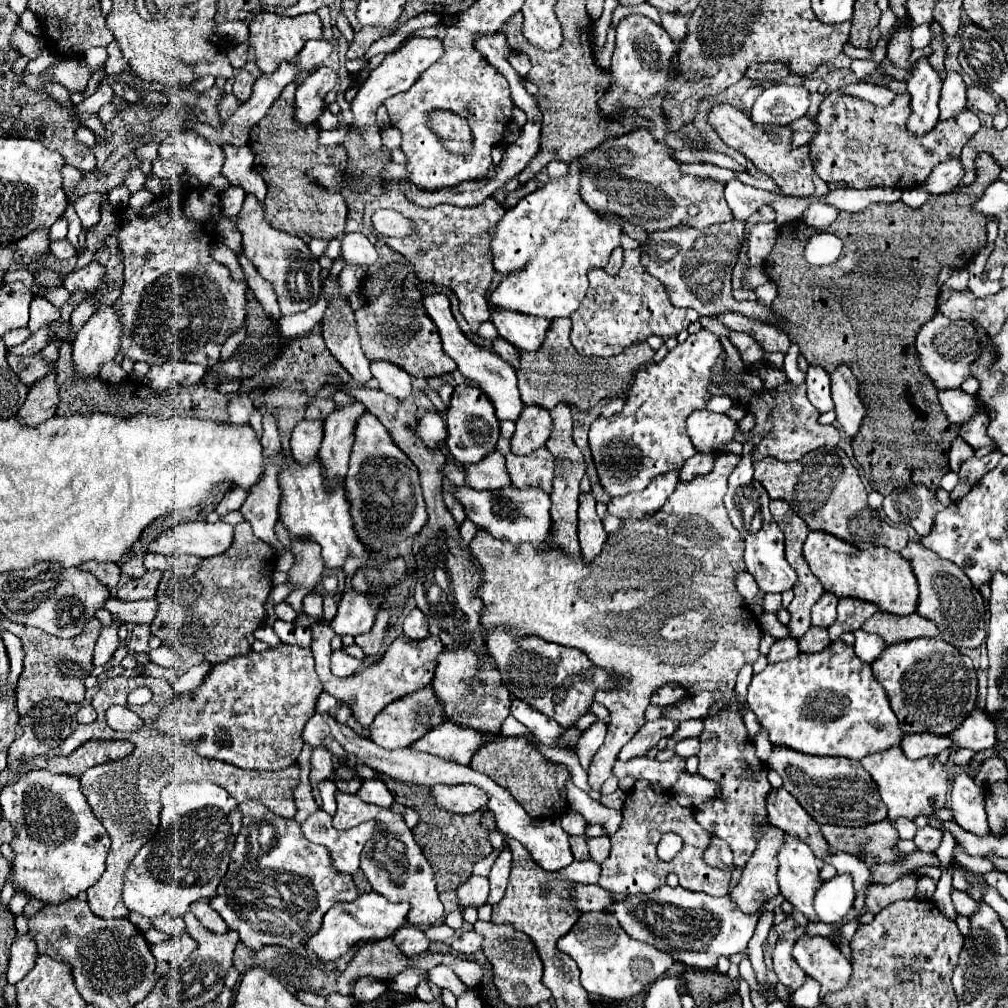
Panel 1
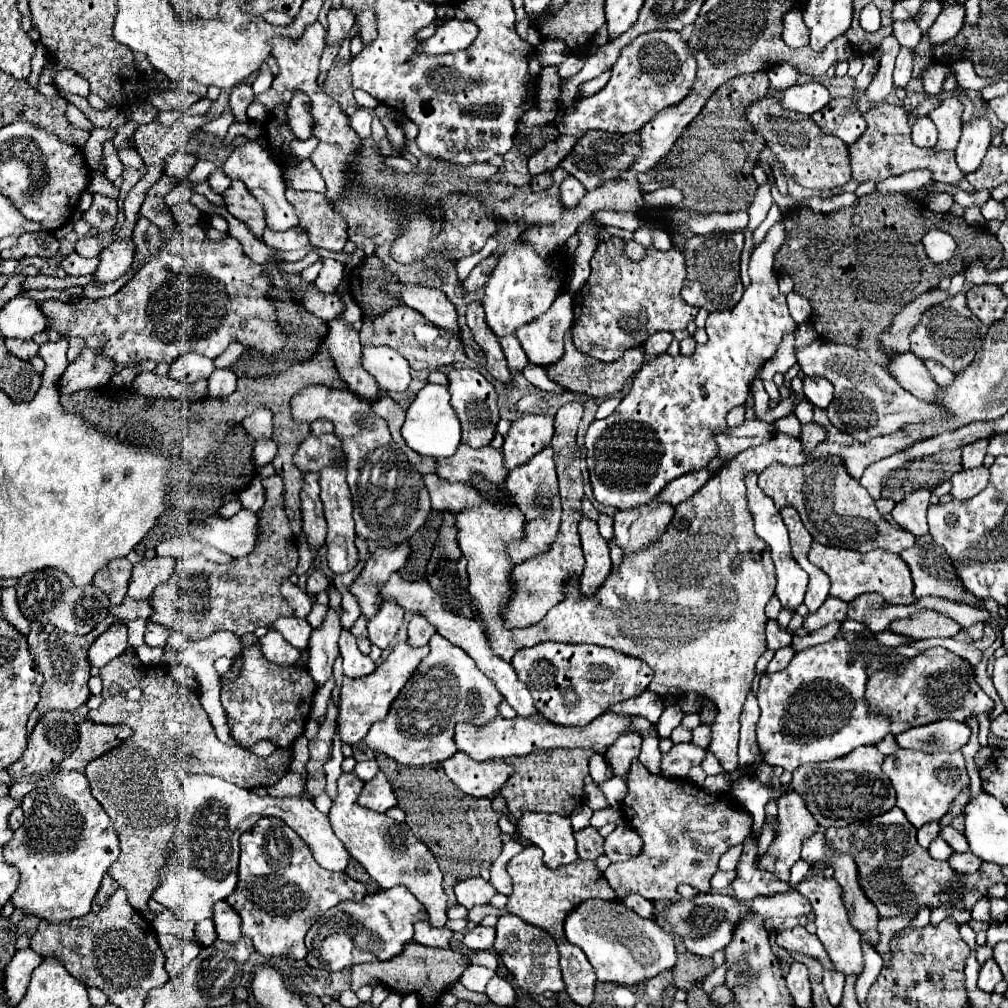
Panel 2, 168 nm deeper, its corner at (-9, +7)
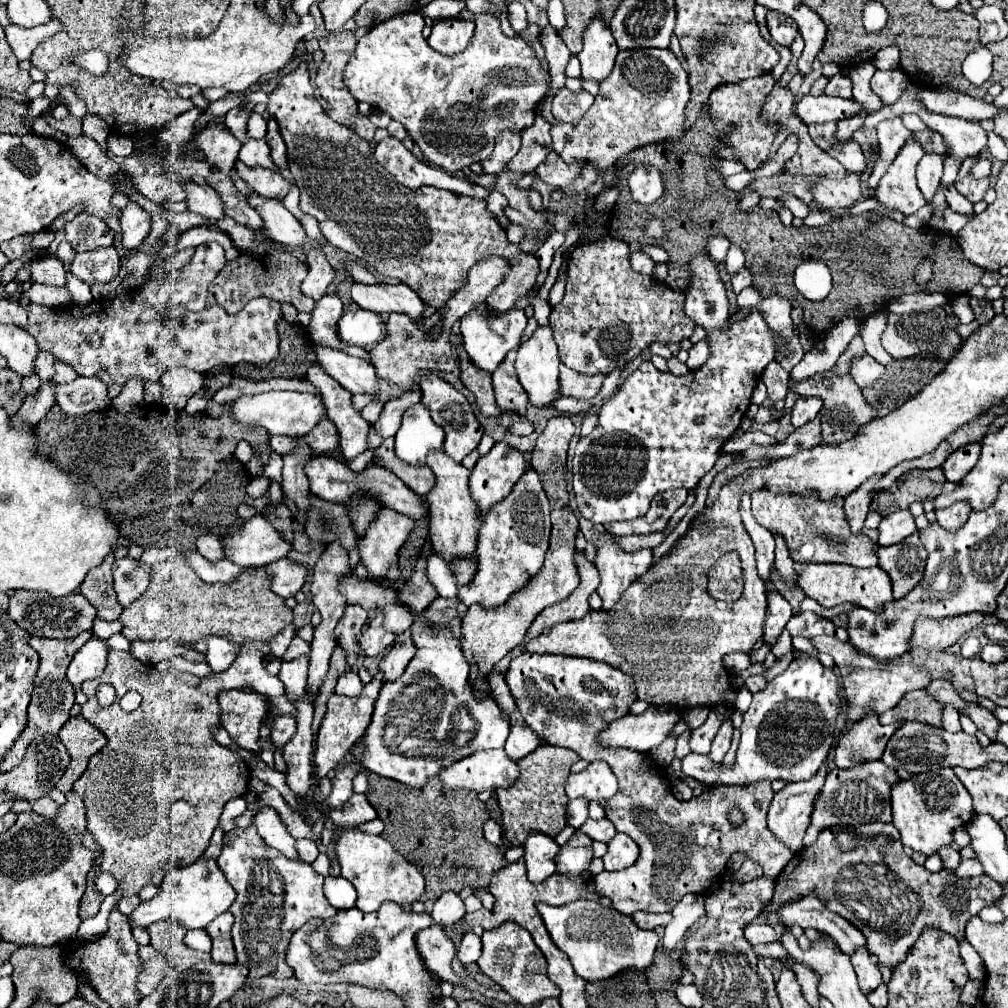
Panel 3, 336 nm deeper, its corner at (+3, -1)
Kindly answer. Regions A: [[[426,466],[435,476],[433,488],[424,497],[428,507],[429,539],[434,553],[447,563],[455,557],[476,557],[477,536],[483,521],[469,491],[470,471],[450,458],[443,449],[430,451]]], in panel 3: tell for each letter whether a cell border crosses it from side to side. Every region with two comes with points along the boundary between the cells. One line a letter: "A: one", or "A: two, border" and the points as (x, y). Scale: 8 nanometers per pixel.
A: one

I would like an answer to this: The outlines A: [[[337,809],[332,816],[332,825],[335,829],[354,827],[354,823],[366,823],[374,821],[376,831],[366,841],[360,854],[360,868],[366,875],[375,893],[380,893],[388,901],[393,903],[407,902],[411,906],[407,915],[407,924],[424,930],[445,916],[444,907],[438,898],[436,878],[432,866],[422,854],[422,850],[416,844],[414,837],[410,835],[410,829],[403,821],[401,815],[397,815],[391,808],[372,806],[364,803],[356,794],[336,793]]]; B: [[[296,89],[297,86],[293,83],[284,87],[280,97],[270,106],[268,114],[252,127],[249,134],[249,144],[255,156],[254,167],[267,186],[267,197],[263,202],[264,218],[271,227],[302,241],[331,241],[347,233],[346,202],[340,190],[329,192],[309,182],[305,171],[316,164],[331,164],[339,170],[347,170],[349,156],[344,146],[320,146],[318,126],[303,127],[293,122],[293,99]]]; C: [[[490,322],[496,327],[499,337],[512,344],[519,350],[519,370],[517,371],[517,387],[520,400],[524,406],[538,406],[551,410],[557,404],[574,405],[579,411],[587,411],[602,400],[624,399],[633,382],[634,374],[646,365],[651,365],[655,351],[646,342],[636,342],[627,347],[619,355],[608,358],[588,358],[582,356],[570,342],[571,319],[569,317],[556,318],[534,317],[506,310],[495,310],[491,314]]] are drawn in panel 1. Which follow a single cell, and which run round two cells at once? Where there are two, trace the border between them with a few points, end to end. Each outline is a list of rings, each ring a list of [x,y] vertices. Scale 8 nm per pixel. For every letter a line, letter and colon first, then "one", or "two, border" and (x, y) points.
A: one
B: one
C: two, border (552, 320), (547, 328), (543, 343), (537, 350), (519, 351)

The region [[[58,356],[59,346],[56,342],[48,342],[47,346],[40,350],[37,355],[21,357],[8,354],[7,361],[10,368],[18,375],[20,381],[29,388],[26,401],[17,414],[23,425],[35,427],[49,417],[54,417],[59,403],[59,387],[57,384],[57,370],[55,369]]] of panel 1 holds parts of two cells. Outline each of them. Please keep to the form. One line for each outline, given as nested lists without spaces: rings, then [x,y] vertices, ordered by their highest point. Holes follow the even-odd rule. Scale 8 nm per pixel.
[[[48,342],[47,346],[37,355],[21,357],[8,354],[7,361],[20,381],[30,388],[50,372],[51,367],[55,366],[58,356],[59,346],[56,342]]]
[[[53,366],[43,379],[31,385],[26,401],[17,417],[21,419],[23,425],[35,427],[49,417],[54,417],[58,403],[57,370]]]

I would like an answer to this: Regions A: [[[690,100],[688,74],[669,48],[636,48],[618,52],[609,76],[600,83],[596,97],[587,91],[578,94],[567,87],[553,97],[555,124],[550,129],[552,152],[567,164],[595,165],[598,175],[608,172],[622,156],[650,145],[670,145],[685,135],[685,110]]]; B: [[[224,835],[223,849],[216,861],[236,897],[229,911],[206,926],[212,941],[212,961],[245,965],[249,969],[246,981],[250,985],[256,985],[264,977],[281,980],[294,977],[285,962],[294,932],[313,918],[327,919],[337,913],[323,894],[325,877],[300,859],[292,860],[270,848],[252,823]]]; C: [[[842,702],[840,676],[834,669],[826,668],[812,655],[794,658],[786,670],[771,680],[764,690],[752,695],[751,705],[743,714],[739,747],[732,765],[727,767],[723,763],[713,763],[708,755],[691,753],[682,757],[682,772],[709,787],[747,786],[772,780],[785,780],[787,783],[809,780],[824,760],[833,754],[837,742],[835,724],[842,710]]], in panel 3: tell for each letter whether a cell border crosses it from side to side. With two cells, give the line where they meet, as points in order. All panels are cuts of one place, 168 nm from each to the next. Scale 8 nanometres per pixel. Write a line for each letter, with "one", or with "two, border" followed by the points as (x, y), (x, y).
A: two, border (594, 97), (592, 104), (576, 123), (556, 121)
B: two, border (229, 910), (233, 917), (231, 927), (232, 944), (238, 962)
C: one

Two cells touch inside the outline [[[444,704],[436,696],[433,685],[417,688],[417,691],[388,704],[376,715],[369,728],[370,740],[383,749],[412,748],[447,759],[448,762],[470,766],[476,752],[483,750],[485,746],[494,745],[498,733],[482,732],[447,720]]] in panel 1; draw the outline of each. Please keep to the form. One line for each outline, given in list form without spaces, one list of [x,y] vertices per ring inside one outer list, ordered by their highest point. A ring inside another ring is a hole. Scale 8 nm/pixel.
[[[433,685],[417,688],[417,691],[400,697],[395,702],[388,704],[376,715],[370,724],[370,740],[383,749],[392,750],[398,748],[411,748],[426,732],[432,731],[447,721],[444,704],[436,696]]]
[[[447,720],[426,732],[411,748],[447,759],[448,762],[470,766],[475,753],[485,746],[494,745],[497,739],[498,733],[482,732]]]

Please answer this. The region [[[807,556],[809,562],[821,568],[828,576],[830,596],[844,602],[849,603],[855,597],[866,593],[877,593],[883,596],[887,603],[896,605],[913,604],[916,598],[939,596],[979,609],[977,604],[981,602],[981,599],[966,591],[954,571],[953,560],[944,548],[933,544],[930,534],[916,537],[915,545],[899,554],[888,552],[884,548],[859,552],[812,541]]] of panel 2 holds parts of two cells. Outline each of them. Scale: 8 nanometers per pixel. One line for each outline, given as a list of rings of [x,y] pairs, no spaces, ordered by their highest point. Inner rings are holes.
[[[930,534],[916,537],[915,545],[900,552],[899,557],[910,568],[913,578],[914,595],[917,599],[939,596],[979,609],[977,604],[981,602],[981,599],[971,594],[971,592],[966,591],[966,588],[962,585],[962,581],[958,579],[958,575],[954,571],[953,560],[950,559],[949,554],[947,554],[944,548],[937,547],[933,544],[933,539]]]
[[[812,541],[809,562],[821,568],[830,581],[830,596],[851,602],[855,597],[866,593],[877,593],[883,596],[887,603],[908,605],[915,602],[913,578],[907,563],[899,554],[888,552],[884,548],[876,548],[869,552],[838,548]]]

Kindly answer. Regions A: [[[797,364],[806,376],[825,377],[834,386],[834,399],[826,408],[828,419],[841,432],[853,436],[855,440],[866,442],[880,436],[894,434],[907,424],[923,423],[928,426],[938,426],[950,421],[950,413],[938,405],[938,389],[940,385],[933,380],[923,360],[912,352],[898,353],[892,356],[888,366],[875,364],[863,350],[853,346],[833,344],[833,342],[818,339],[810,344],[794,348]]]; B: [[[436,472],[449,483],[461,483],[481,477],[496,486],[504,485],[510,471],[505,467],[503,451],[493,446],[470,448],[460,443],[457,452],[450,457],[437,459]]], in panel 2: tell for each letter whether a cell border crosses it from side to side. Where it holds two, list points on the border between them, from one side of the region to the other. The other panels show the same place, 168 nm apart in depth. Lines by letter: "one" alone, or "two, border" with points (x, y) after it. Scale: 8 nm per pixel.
A: two, border (886, 367), (885, 369), (888, 373), (903, 388), (918, 398), (936, 404)
B: one

